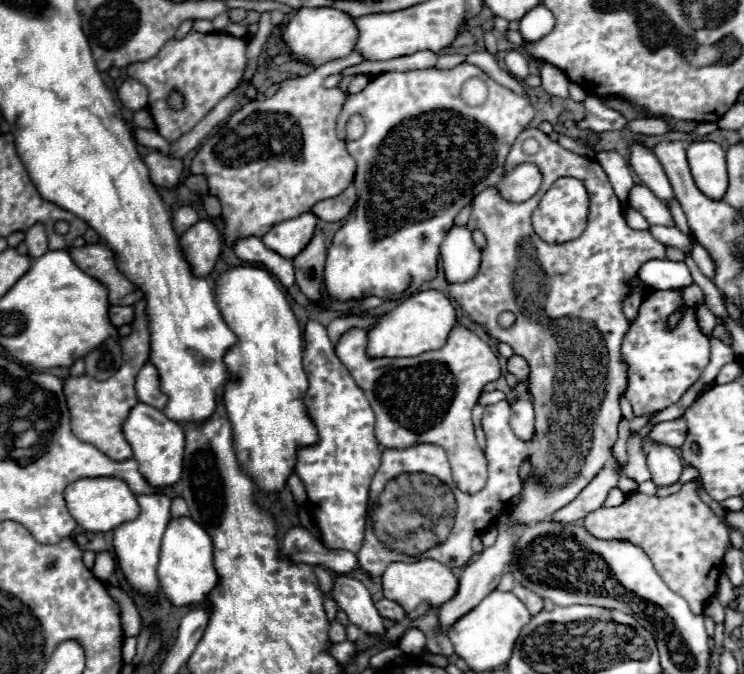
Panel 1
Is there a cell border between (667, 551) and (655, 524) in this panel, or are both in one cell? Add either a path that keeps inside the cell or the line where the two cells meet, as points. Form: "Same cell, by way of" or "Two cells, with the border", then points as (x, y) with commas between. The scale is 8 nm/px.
Same cell, by way of (662, 538)

